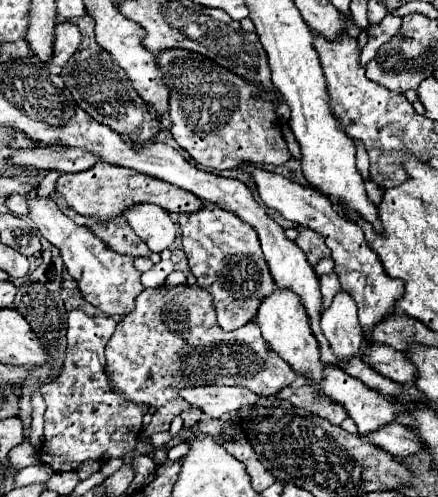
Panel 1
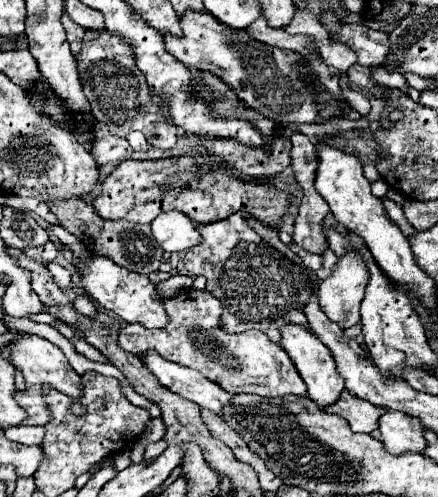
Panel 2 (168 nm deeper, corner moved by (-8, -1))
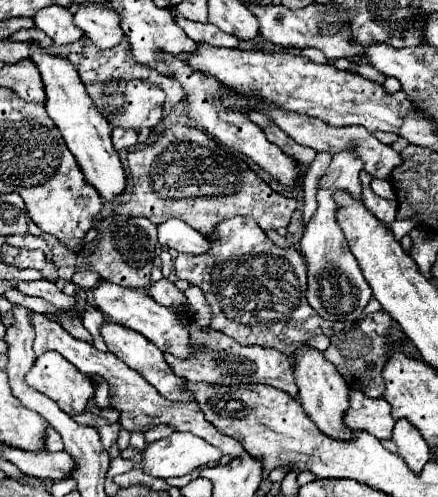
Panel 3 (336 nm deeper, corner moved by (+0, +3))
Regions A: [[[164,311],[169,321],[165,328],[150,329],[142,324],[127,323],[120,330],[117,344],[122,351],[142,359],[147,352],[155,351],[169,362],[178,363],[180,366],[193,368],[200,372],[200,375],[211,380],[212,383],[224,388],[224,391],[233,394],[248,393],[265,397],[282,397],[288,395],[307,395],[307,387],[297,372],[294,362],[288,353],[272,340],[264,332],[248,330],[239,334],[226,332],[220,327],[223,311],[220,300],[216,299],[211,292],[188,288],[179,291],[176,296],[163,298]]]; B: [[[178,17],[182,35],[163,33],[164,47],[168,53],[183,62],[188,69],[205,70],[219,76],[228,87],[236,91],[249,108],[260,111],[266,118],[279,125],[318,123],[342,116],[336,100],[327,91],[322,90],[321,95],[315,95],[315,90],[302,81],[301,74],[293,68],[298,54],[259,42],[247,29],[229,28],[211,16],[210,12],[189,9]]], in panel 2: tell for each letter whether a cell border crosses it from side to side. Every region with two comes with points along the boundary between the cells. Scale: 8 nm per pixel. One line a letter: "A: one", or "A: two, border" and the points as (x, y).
A: one
B: one

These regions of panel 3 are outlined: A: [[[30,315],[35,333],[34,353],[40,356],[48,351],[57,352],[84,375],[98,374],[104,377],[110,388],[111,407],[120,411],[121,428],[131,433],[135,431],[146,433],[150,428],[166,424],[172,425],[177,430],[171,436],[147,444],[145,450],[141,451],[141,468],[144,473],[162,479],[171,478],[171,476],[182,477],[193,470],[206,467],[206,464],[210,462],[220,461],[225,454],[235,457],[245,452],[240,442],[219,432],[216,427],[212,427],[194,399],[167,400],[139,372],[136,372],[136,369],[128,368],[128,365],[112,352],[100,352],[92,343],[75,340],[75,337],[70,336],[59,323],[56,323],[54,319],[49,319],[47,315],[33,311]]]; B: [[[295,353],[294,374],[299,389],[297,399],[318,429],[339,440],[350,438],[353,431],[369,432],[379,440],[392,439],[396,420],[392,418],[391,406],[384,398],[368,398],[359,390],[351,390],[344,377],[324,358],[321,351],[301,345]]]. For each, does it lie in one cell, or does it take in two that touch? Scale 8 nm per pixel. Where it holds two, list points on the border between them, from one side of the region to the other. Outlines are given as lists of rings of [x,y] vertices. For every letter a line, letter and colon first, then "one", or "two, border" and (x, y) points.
A: two, border (177, 431), (191, 431), (215, 445), (224, 454)
B: two, border (351, 390), (344, 422), (352, 431)

